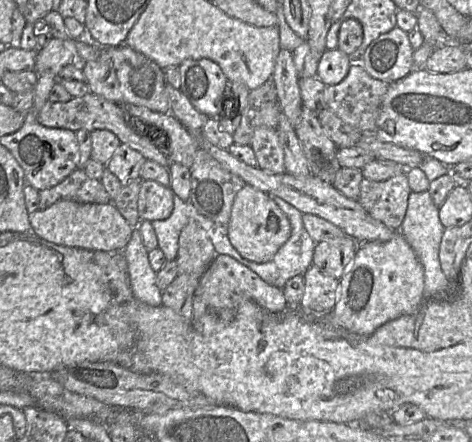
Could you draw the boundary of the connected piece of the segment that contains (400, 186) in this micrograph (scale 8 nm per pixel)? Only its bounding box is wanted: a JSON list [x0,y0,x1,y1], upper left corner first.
[357,172,411,230]

